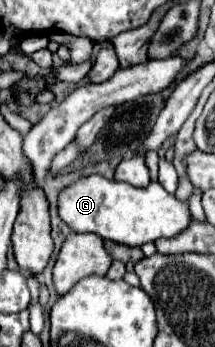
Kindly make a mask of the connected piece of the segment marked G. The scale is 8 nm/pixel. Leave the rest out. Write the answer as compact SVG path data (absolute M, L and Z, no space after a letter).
M88 176L62 190L58 196L58 214L74 232L92 232L124 246L142 246L160 238L172 238L192 222L188 202L168 194L160 183L150 182L146 188L134 188L104 176Z

